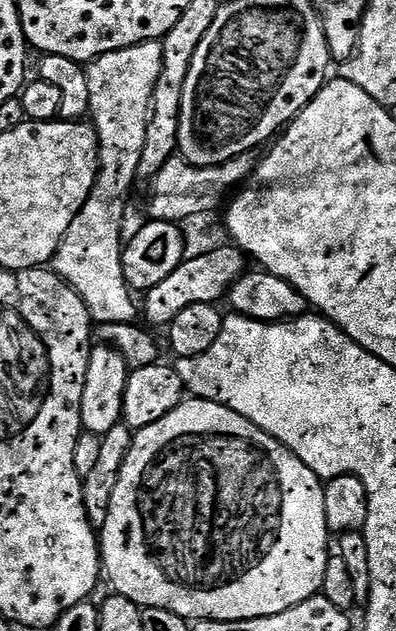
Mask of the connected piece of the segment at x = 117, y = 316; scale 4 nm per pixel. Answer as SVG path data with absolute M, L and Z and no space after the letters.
M150 40L149 42L141 42L137 46L125 46L125 50L113 50L109 54L99 56L86 65L87 77L89 78L89 94L91 95L91 110L90 115L95 116L93 119L93 127L95 133L99 135L99 179L95 182L95 188L91 191L91 197L85 202L85 206L77 214L77 218L73 218L73 226L69 226L69 234L65 234L65 238L61 242L61 246L57 250L53 261L53 270L59 275L70 288L77 290L77 294L85 302L85 306L89 310L92 321L96 325L105 323L136 323L137 317L137 300L133 295L132 289L127 287L127 279L123 273L123 250L125 247L125 235L123 236L123 199L131 192L131 187L134 186L135 180L139 176L139 167L141 166L141 150L145 150L145 130L147 123L151 117L151 99L154 96L154 90L157 86L157 80L161 78L161 66L163 65L163 41Z

